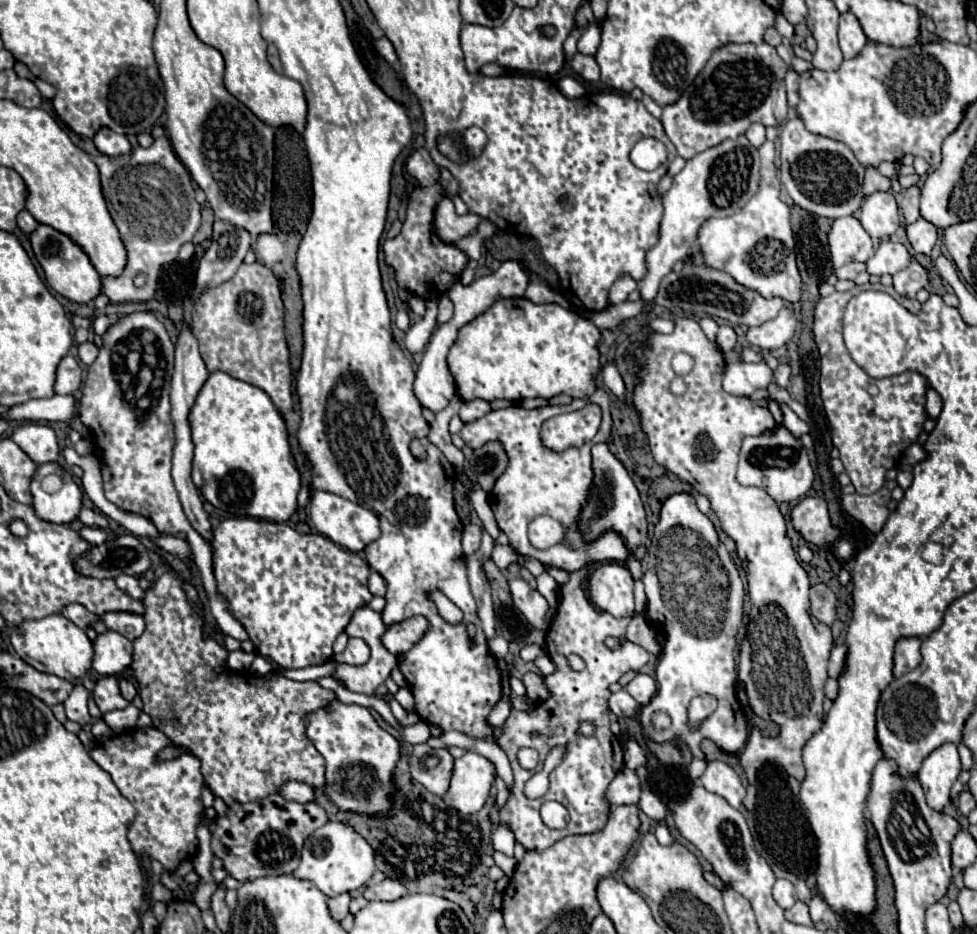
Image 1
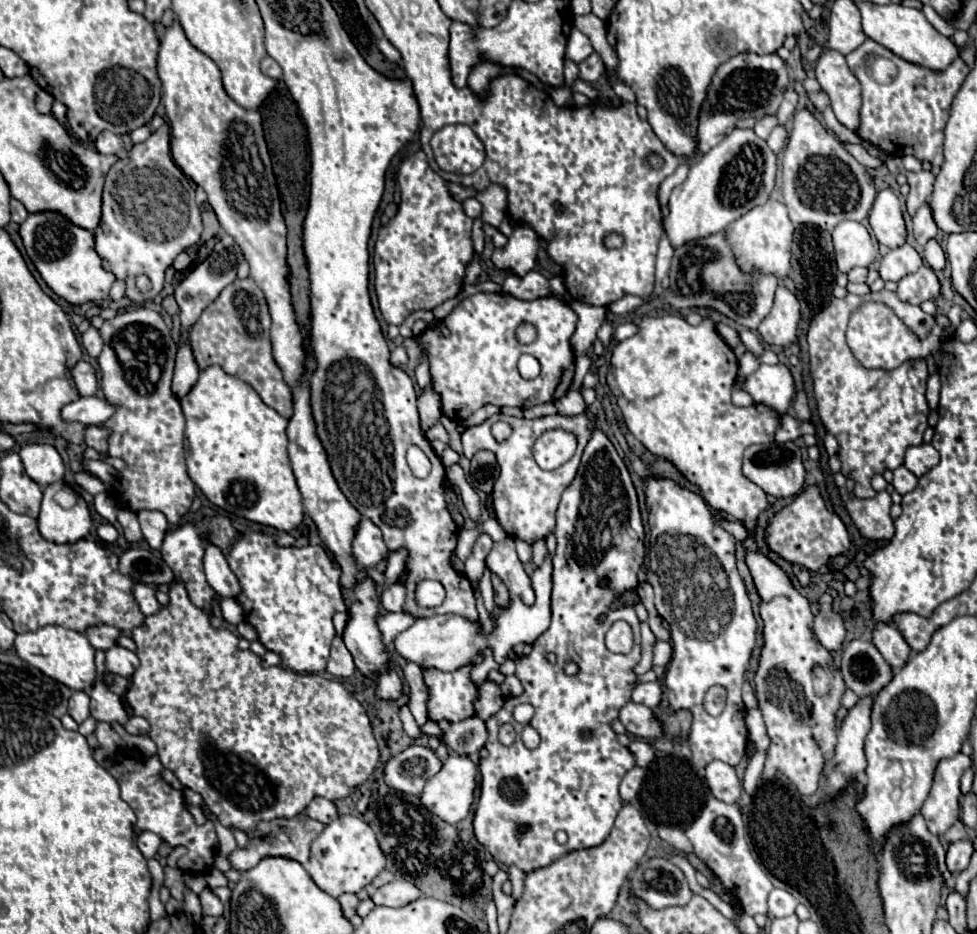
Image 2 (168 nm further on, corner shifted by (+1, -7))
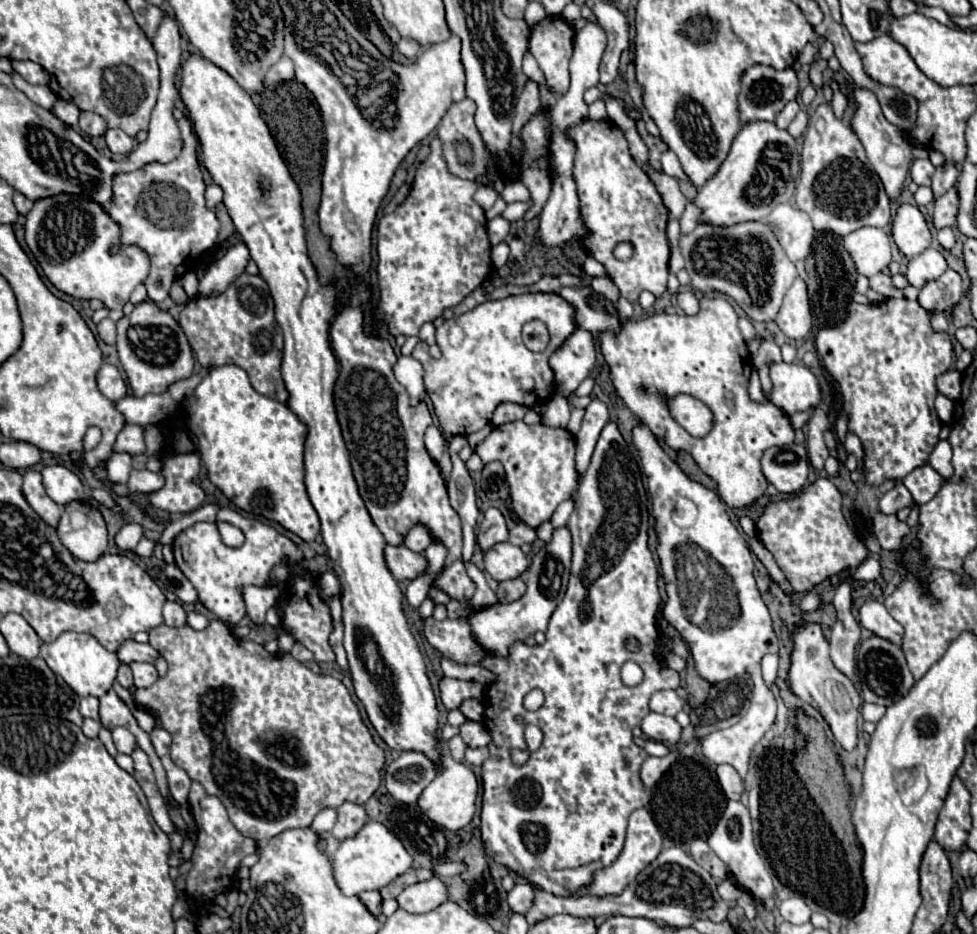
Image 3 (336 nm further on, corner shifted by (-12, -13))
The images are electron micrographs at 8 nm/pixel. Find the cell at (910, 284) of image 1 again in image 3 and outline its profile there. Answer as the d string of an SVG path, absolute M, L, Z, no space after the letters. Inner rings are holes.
M947 270L919 290L919 304L927 310L949 310L961 298L961 290L961 276L955 270Z

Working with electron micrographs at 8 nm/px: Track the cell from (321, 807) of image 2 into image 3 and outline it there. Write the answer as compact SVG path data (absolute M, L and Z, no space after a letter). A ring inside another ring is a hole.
M345 802L343 806L337 808L337 822L331 830L331 836L335 836L337 840L349 838L351 834L357 834L361 830L361 826L365 824L365 810L359 804L353 802Z

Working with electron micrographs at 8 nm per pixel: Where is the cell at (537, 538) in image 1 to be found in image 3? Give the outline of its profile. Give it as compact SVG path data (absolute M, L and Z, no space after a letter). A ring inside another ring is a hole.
M607 422L599 436L591 464L575 494L575 508L567 526L573 536L571 578L563 602L551 616L543 646L515 642L509 656L499 658L483 652L483 648L471 638L471 626L465 618L447 618L441 622L433 618L425 620L425 638L443 656L457 664L479 664L497 674L497 680L489 684L485 700L485 726L493 738L489 744L491 756L483 762L481 770L481 832L485 852L517 876L559 896L569 896L571 890L583 888L591 882L595 870L609 866L619 856L631 812L649 804L649 792L645 792L639 782L639 768L645 762L647 752L635 746L633 728L649 714L649 698L653 692L679 686L679 674L663 666L657 658L659 632L655 612L659 610L661 596L657 590L657 564L647 546L647 494L639 466L615 422ZM629 636L635 636L641 642L639 652L625 650L623 642ZM627 660L637 662L645 672L643 682L635 688L625 686L619 676L621 666ZM533 688L543 690L545 704L539 710L529 712L523 706L523 698ZM527 724L541 728L543 742L539 750L529 754L529 762L517 768L511 764L509 752L513 748L527 750L523 736Z

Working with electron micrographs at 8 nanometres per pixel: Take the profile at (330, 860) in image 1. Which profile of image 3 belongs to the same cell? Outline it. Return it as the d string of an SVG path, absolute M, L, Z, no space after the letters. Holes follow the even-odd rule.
M367 822L355 836L341 840L337 852L331 856L333 876L345 896L357 896L365 890L381 890L391 880L401 876L411 866L411 856L403 844L379 822Z

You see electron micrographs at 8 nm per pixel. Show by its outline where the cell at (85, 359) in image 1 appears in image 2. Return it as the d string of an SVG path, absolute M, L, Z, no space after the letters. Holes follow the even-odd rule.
M90 326L84 334L82 334L82 346L86 348L86 352L92 356L92 358L98 358L100 356L100 350L102 350L102 338L100 338L100 332Z

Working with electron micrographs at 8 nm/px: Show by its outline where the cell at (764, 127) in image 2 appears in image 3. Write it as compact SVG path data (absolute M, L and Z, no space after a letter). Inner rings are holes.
M789 102L779 114L777 114L777 120L775 120L775 126L779 128L779 130L787 130L787 126L789 126L789 122L795 118L795 114L799 112L799 104L797 102Z

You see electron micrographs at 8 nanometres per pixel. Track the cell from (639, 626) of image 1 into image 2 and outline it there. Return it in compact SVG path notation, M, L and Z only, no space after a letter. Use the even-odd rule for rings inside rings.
M656 642L654 646L654 664L656 666L666 666L672 658L672 646L670 642Z

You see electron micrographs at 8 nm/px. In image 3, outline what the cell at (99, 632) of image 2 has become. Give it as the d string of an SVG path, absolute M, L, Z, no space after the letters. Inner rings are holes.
M129 638L129 640L125 640L119 646L117 656L125 664L131 664L131 662L153 662L157 658L157 650L153 650L149 644L139 644L133 638Z

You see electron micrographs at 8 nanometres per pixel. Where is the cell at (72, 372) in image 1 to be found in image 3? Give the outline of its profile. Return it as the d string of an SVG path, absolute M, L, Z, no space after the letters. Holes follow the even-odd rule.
M103 364L97 372L97 386L99 386L99 392L109 398L109 400L119 400L127 394L127 386L119 374L119 370L111 364Z

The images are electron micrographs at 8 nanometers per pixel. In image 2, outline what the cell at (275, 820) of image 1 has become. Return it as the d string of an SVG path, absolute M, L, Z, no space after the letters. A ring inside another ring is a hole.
M304 814L296 816L296 818L290 818L290 820L272 820L272 822L262 822L258 826L258 830L254 830L250 836L250 846L244 848L244 850L236 850L232 852L230 856L230 864L236 868L236 870L250 870L254 868L260 858L264 856L286 856L286 858L294 858L302 864L308 862L310 858L310 844L316 840L316 836L324 830L324 826Z

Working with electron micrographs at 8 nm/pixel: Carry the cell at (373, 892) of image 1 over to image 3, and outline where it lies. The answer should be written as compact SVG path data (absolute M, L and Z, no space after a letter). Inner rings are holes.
M435 876L427 882L417 882L407 886L399 896L399 908L411 912L411 914L423 914L423 912L431 912L433 908L437 908L439 904L443 904L447 900L447 890L443 886L443 882L439 882Z

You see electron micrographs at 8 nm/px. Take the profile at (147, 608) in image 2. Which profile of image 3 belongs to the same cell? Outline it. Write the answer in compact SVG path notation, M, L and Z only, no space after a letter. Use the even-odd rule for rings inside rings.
M165 602L163 618L167 626L183 626L185 624L185 608L179 602Z

